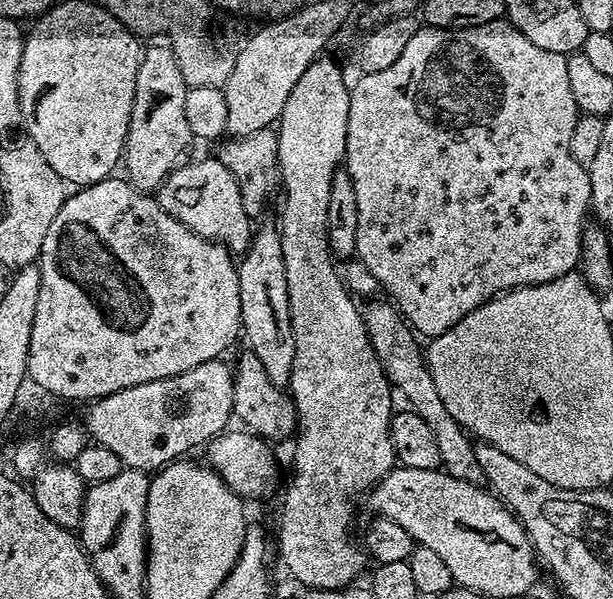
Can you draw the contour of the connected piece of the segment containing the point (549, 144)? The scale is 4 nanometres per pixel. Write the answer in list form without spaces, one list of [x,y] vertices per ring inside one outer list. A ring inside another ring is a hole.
[[[500,19],[500,20],[496,20],[496,21],[495,21],[495,22],[491,22],[491,23],[490,23],[490,24],[484,24],[484,25],[483,25],[483,26],[479,26],[479,27],[478,27],[478,28],[430,28],[430,27],[428,27],[428,26],[421,26],[421,27],[418,27],[418,29],[417,29],[417,32],[416,32],[416,34],[414,34],[414,35],[413,35],[413,37],[412,37],[412,38],[411,38],[411,42],[407,42],[407,46],[406,46],[406,48],[404,48],[404,49],[403,49],[403,54],[399,54],[399,58],[398,58],[398,60],[397,60],[397,61],[396,61],[396,62],[395,62],[395,63],[393,63],[393,64],[392,64],[392,65],[391,65],[391,66],[387,66],[387,70],[375,70],[375,71],[374,71],[374,72],[366,72],[366,73],[364,73],[364,74],[361,74],[361,75],[358,75],[358,77],[359,77],[359,78],[358,78],[358,80],[357,80],[357,85],[356,85],[356,84],[355,84],[355,83],[354,83],[354,84],[353,84],[353,85],[352,85],[352,88],[351,88],[351,91],[350,91],[350,94],[349,94],[349,117],[348,117],[348,118],[347,118],[347,138],[346,138],[346,139],[345,139],[345,159],[344,159],[344,161],[343,161],[343,168],[344,168],[344,171],[346,171],[346,172],[348,172],[348,173],[349,173],[349,177],[350,177],[350,178],[351,178],[351,186],[353,186],[353,187],[354,187],[354,188],[355,188],[355,202],[356,202],[356,204],[357,204],[357,205],[359,205],[359,230],[358,230],[358,231],[357,231],[357,251],[356,251],[356,253],[355,253],[355,256],[356,256],[356,259],[358,259],[358,260],[361,260],[361,261],[362,261],[362,262],[363,262],[363,266],[367,266],[367,270],[371,270],[371,274],[375,274],[375,278],[376,278],[376,279],[377,279],[377,282],[378,282],[378,285],[379,285],[379,288],[380,288],[380,291],[381,291],[381,292],[382,292],[382,293],[384,293],[384,295],[385,295],[385,296],[386,296],[386,297],[388,297],[388,299],[389,299],[389,300],[390,300],[390,301],[392,301],[392,303],[394,303],[394,304],[396,304],[396,306],[397,306],[397,310],[398,310],[398,312],[400,312],[400,313],[401,313],[401,315],[402,315],[402,316],[404,316],[404,317],[405,317],[405,320],[406,320],[406,321],[407,321],[407,322],[408,322],[408,324],[409,324],[409,327],[410,327],[410,328],[412,328],[412,329],[413,329],[413,331],[414,331],[414,333],[417,333],[417,334],[420,334],[420,335],[421,335],[421,336],[422,336],[422,337],[425,337],[425,338],[432,338],[432,337],[434,337],[434,336],[438,336],[438,335],[439,335],[439,334],[443,334],[443,333],[444,333],[444,332],[446,332],[446,331],[447,331],[447,330],[451,330],[451,326],[455,326],[455,322],[459,322],[459,318],[463,318],[463,317],[464,317],[464,316],[466,316],[466,315],[467,315],[467,314],[471,314],[471,310],[475,310],[475,309],[476,309],[476,308],[478,308],[478,307],[479,307],[479,306],[483,306],[483,305],[484,305],[484,304],[486,304],[486,303],[487,303],[487,301],[489,301],[489,300],[494,300],[494,298],[496,298],[496,296],[500,296],[500,295],[501,295],[501,293],[503,293],[503,292],[509,292],[509,291],[511,291],[511,289],[512,289],[512,288],[522,288],[522,287],[523,287],[523,286],[535,286],[535,285],[536,285],[536,284],[542,284],[542,283],[543,283],[543,282],[551,282],[551,281],[552,281],[552,280],[554,280],[554,279],[555,279],[555,278],[559,278],[559,277],[560,277],[560,276],[562,276],[562,275],[563,275],[563,274],[567,274],[567,273],[568,273],[568,272],[571,272],[571,271],[574,271],[574,269],[576,269],[576,268],[577,268],[577,267],[578,267],[578,265],[580,265],[580,263],[581,263],[581,236],[582,236],[582,235],[583,235],[583,233],[585,233],[585,226],[586,226],[586,223],[587,223],[587,217],[585,217],[585,211],[586,211],[586,212],[587,212],[587,213],[588,213],[588,212],[589,212],[589,211],[590,211],[590,208],[591,208],[591,201],[592,201],[592,198],[593,198],[593,195],[592,195],[592,194],[591,194],[591,182],[590,182],[590,181],[589,181],[589,174],[588,174],[588,171],[587,171],[587,168],[586,168],[586,165],[583,165],[583,164],[580,164],[580,163],[579,163],[579,162],[575,162],[575,158],[574,158],[574,157],[573,157],[573,155],[572,155],[572,154],[571,154],[571,134],[572,134],[572,132],[573,132],[573,131],[574,131],[574,130],[575,130],[575,122],[576,122],[576,121],[577,121],[577,118],[578,118],[578,115],[579,115],[579,109],[578,109],[578,106],[577,106],[577,103],[576,103],[576,102],[575,102],[575,97],[574,97],[574,96],[573,96],[573,95],[571,95],[571,85],[570,85],[570,84],[569,84],[569,81],[568,81],[568,79],[567,79],[567,56],[566,56],[566,54],[555,54],[555,53],[554,53],[554,52],[552,52],[552,51],[551,51],[551,50],[543,50],[543,46],[535,46],[535,42],[531,42],[531,38],[523,38],[523,34],[522,34],[522,33],[521,33],[521,31],[519,31],[519,29],[517,29],[517,28],[516,28],[516,26],[515,26],[515,25],[513,25],[513,24],[511,24],[511,23],[508,23],[508,22],[506,22],[506,21],[505,21],[505,20],[504,20],[504,19]]]

